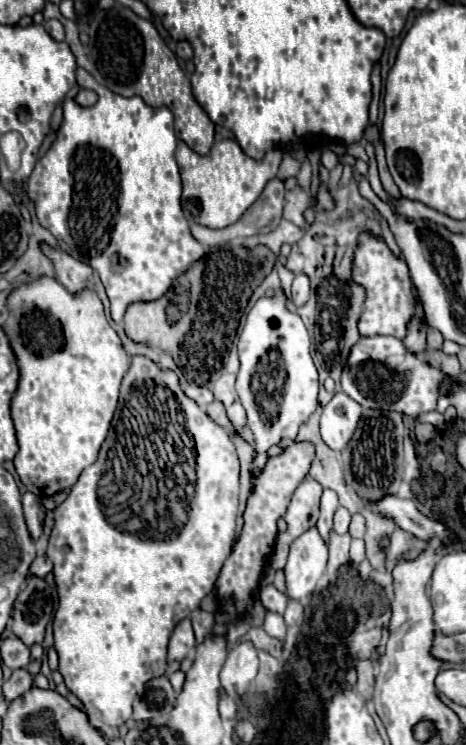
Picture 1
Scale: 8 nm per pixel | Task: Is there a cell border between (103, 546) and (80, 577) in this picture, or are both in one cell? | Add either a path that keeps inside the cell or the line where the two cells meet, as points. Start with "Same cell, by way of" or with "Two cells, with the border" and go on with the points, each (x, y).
Same cell, by way of (86, 574)

